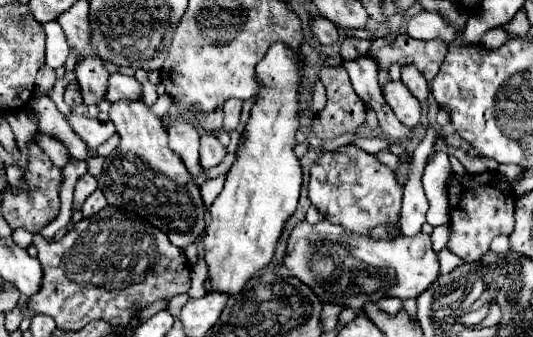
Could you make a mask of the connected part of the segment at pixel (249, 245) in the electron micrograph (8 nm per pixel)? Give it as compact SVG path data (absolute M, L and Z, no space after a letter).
M276 42L256 66L256 76L264 84L252 106L250 122L244 130L244 148L232 164L224 190L210 206L210 224L204 234L204 260L208 264L210 292L236 294L244 282L258 274L274 258L286 220L294 214L302 170L292 148L298 130L298 84L300 60L284 44Z

